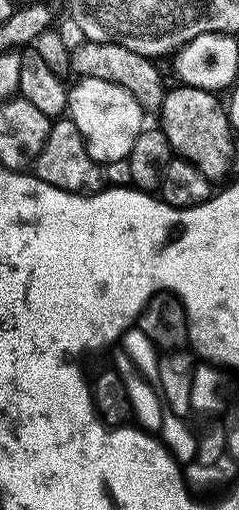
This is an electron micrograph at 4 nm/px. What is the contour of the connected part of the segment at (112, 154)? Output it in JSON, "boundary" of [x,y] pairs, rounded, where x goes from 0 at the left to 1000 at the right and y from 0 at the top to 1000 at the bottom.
{"boundary":[[[331,151],[314,167],[285,173],[285,227],[347,269],[347,286],[397,318],[452,324],[527,314],[548,300],[573,265],[607,249],[607,216],[556,186],[498,165],[439,155]]]}

